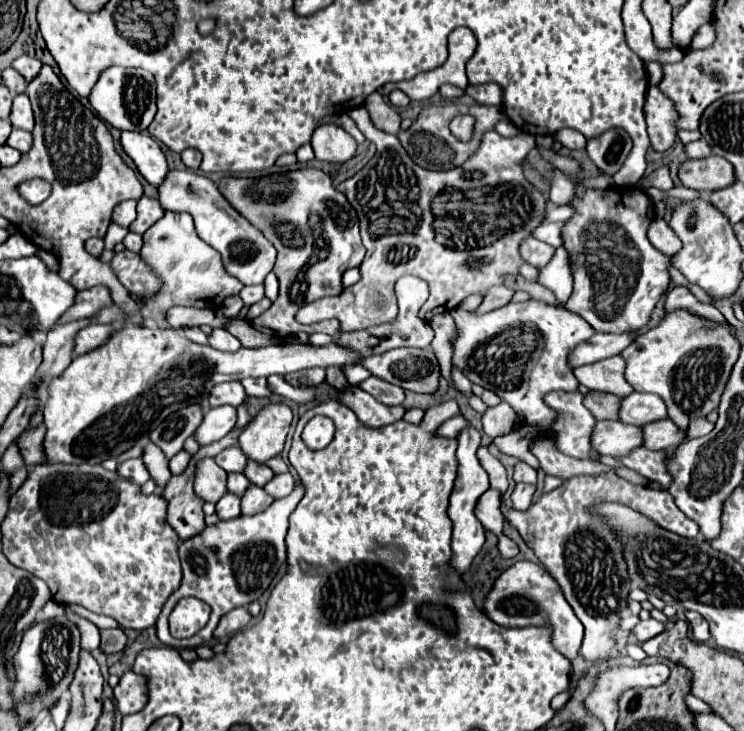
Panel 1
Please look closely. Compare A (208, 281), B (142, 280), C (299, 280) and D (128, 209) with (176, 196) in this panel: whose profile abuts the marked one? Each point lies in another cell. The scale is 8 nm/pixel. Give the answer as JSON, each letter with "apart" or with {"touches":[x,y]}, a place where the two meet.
{"A":{"touches":[207,243]},"B":"apart","C":{"touches":[248,221]},"D":"apart"}

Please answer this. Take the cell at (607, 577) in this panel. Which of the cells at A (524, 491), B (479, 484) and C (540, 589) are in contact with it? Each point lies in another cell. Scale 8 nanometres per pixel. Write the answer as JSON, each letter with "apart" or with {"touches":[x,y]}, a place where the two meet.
{"A":{"touches":[522,510]},"B":{"touches":[482,466]},"C":{"touches":[568,603]}}

